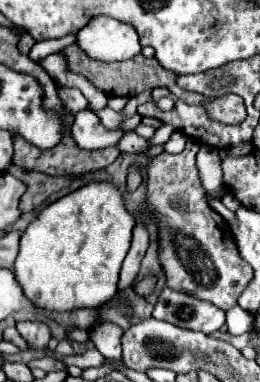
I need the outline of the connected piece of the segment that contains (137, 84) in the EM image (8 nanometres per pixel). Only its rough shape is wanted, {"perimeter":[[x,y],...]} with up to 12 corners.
{"perimeter":[[65,47],[69,71],[113,97],[175,87],[177,73],[139,53],[125,63],[87,59]]}

